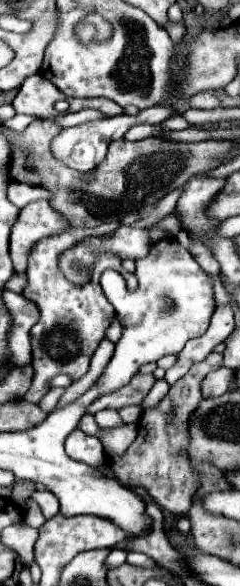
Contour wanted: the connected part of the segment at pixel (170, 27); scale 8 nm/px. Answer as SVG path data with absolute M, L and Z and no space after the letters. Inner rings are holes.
M171 21L171 23L167 23L167 25L161 25L161 27L165 27L165 29L167 29L169 37L171 37L175 43L181 43L181 39L183 39L183 35L185 35L185 27L183 27L181 23L175 23L175 21Z

